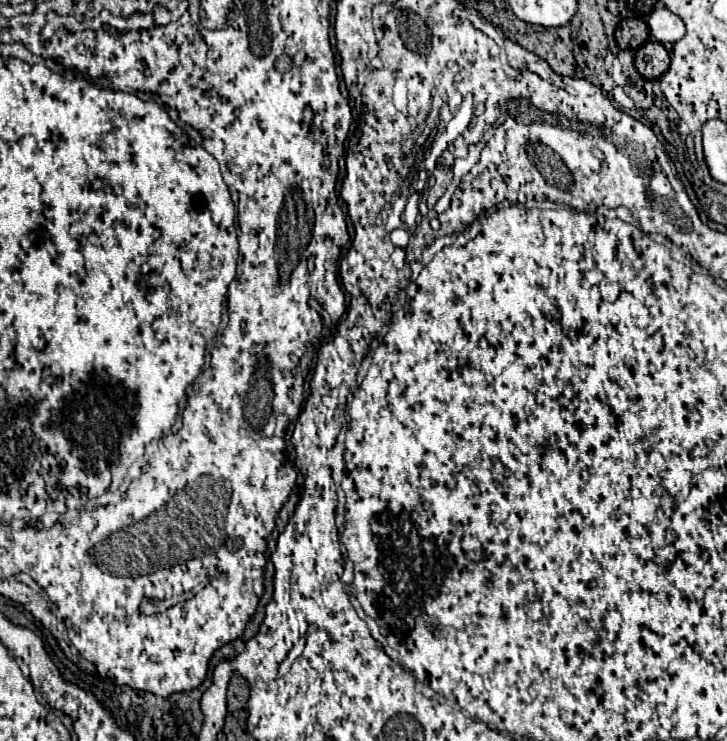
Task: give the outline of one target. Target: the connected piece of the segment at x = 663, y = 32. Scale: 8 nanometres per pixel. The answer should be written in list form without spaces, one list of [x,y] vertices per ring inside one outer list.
[[[656,8],[650,16],[648,28],[650,28],[652,40],[656,40],[664,46],[672,46],[686,34],[686,26],[684,26],[682,18],[676,16],[674,12],[670,12],[668,8]]]

